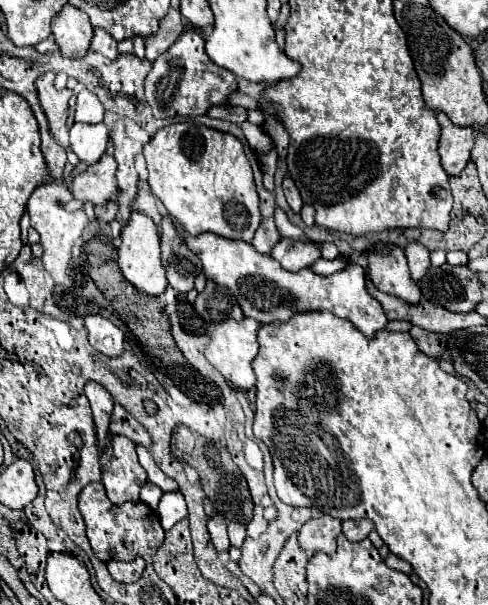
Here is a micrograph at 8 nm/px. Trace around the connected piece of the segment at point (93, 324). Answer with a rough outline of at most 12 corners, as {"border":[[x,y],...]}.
{"border":[[85,316],[89,342],[115,358],[125,334],[103,316]]}

